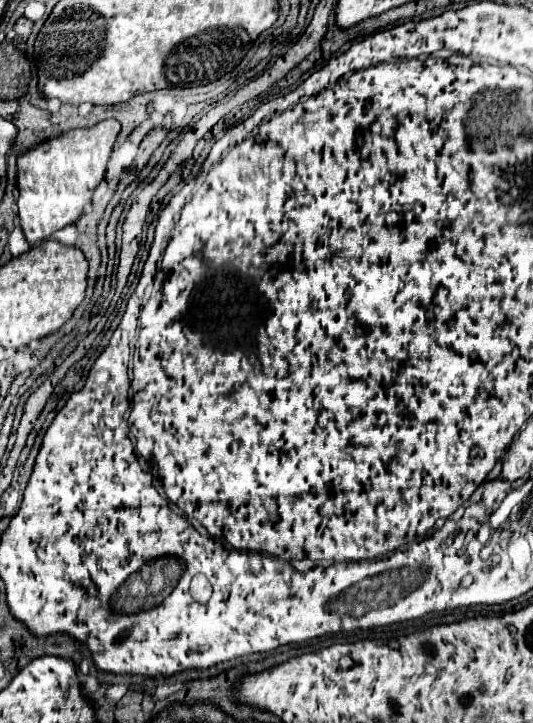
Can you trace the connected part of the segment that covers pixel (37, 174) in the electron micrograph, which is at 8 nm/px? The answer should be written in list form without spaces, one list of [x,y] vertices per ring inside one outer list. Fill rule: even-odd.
[[[104,120],[92,128],[66,132],[46,140],[34,150],[18,156],[18,218],[30,246],[50,240],[54,232],[74,224],[84,208],[92,202],[94,190],[106,176],[106,164],[112,154],[116,136],[120,134],[118,120]]]

